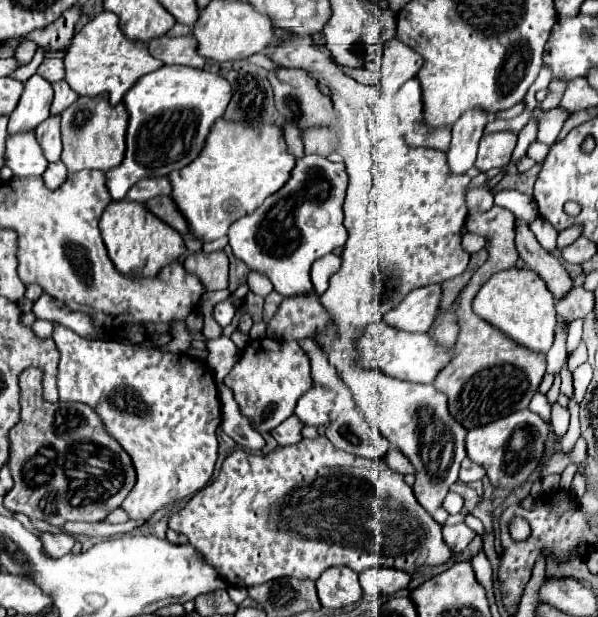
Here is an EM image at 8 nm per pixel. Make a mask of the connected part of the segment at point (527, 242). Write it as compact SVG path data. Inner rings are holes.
M521 224L519 228L515 228L515 234L517 234L515 244L517 244L519 256L527 262L527 266L533 272L537 272L545 280L555 300L565 298L567 292L573 288L573 280L567 274L567 270L561 266L561 262L537 242L537 238L533 236L527 224Z

